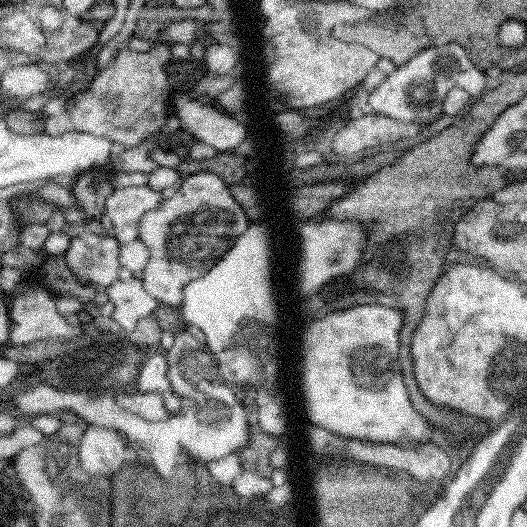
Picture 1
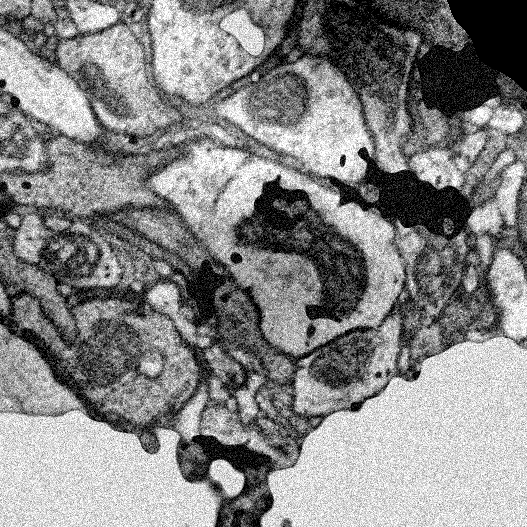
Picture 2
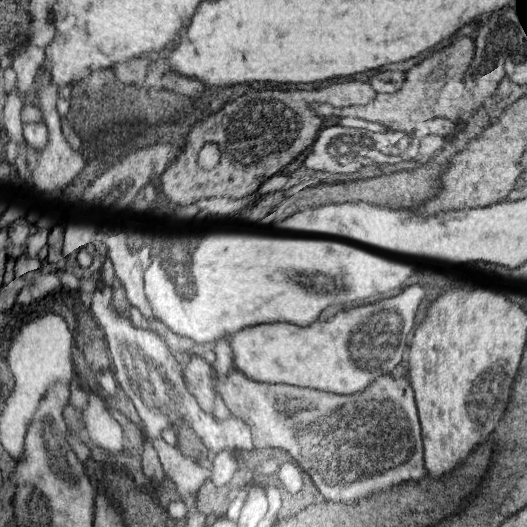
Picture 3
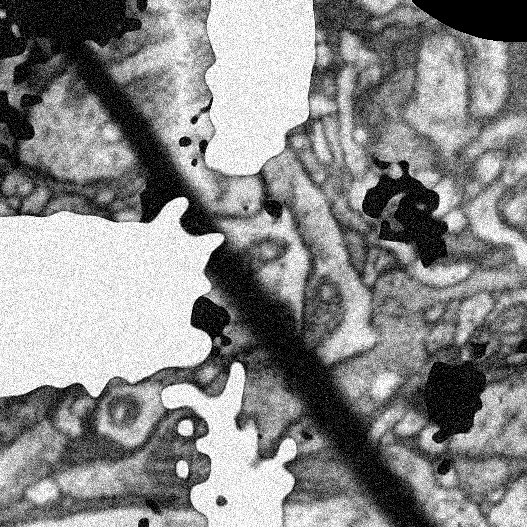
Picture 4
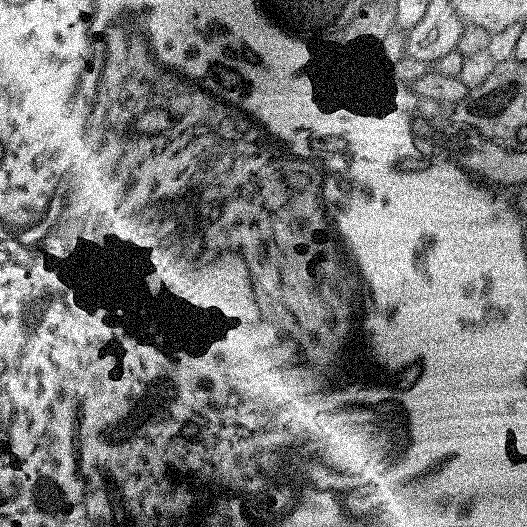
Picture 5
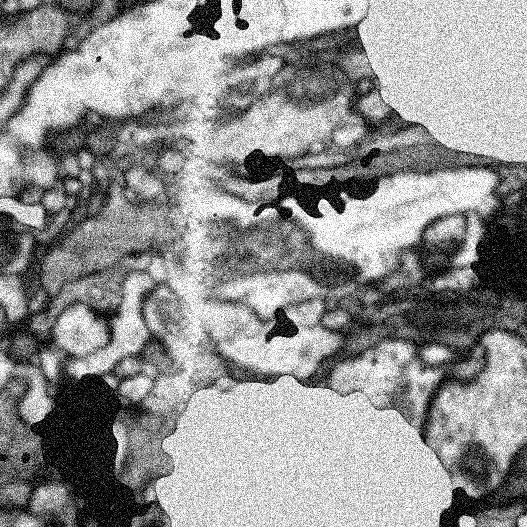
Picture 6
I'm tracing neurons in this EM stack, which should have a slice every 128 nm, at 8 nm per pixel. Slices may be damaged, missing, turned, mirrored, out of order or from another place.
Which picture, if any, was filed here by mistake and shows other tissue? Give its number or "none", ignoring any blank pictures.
5

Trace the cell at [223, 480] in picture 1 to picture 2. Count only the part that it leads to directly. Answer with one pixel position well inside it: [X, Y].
[513, 175]

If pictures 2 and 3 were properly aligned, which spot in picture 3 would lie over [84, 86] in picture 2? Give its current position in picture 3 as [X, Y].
[507, 263]

